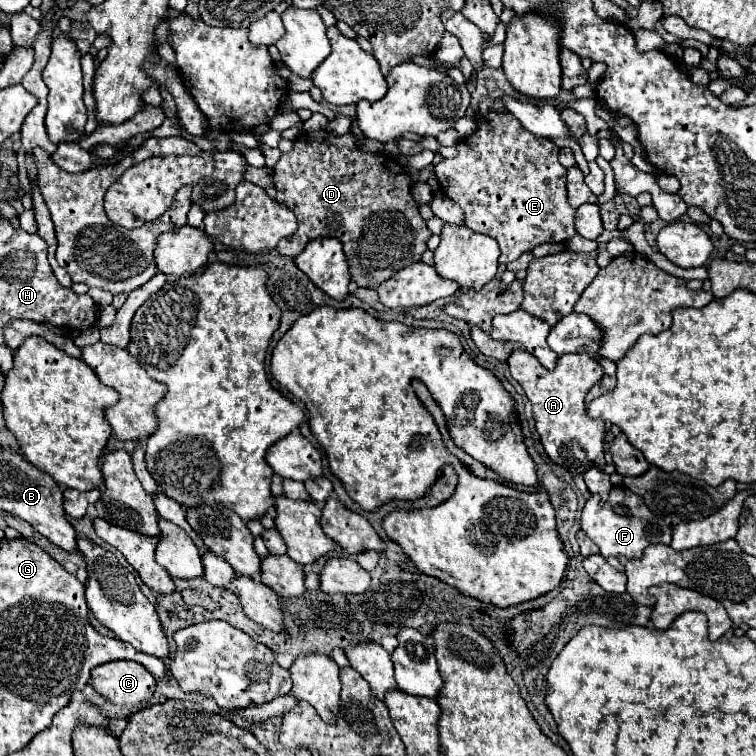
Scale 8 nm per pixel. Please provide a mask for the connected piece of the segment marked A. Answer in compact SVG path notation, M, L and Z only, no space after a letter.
M513 351L507 363L513 379L519 381L533 405L535 429L549 459L567 469L571 475L583 475L591 467L603 469L603 439L607 427L599 419L585 417L585 395L601 381L601 365L587 355L561 355L557 367L549 371L531 353L525 351Z

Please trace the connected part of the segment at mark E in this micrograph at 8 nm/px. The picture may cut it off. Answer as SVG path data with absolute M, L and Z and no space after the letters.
M481 99L477 121L477 131L471 137L459 141L459 155L453 159L443 159L435 165L435 175L439 177L441 191L449 199L453 199L465 213L463 225L497 239L501 249L499 263L503 265L515 261L525 251L533 251L541 243L563 243L571 239L575 235L575 209L567 201L567 169L559 163L559 147L549 139L537 139L533 133L523 129L523 125L513 115L495 113L491 99Z

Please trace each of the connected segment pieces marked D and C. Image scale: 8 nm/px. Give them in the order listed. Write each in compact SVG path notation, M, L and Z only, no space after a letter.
M329 131L303 133L289 153L283 153L279 163L273 167L273 181L277 189L277 201L287 205L299 223L297 233L283 239L277 251L289 257L297 257L307 241L315 237L335 237L343 243L349 271L359 287L377 289L383 281L391 279L397 271L413 265L421 259L427 249L431 231L417 211L417 203L411 197L411 183L405 175L393 175L390 160L384 154L366 153L357 149L351 133L335 135Z
M135 661L105 663L93 669L89 683L115 705L147 703L157 687L155 677Z

